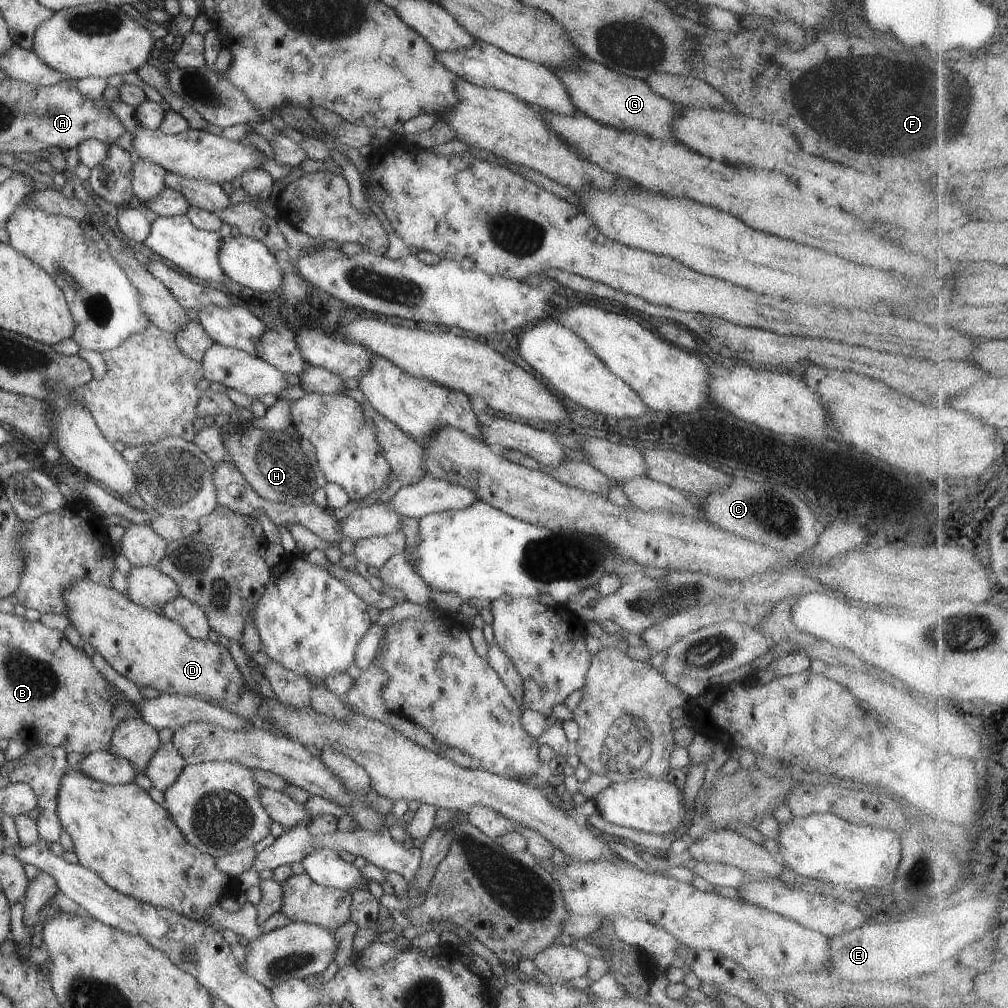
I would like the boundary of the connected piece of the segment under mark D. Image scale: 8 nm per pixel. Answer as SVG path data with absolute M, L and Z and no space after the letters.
M85 577L76 578L64 588L62 597L69 625L73 626L82 640L87 641L94 648L94 652L99 653L115 672L131 680L135 686L150 686L159 692L189 695L209 701L223 701L238 695L245 686L227 647L212 643L209 639L187 636L180 626L165 618L163 614L157 614L131 602L111 586L97 584Z

